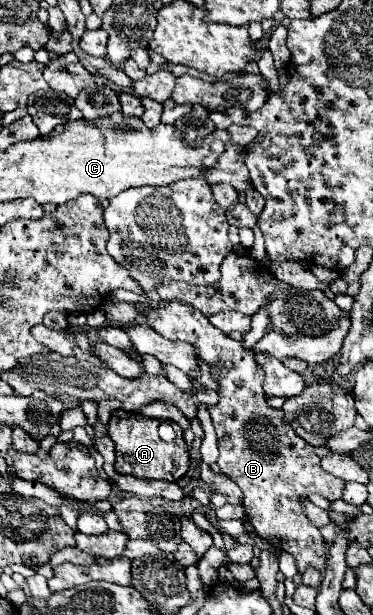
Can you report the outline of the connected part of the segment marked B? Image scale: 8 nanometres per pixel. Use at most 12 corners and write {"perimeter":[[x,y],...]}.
{"perimeter":[[178,300],[158,334],[216,366],[218,466],[254,532],[324,570],[302,498],[342,498],[280,408],[254,352]]}

